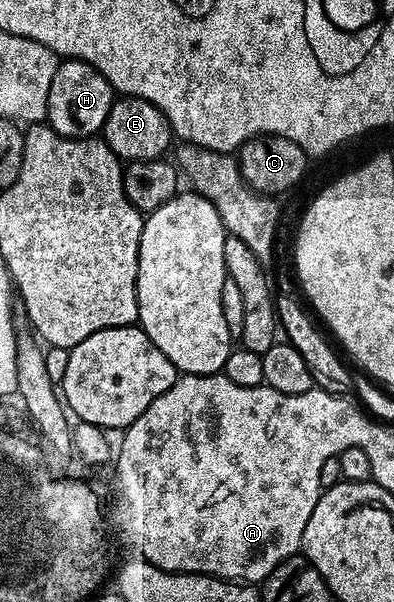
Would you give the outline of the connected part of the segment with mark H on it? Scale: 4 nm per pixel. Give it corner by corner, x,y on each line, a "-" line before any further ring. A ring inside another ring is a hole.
68,58
60,61
49,84
46,125
67,138
90,138
102,131
112,101
111,86
105,80
105,76
97,72
97,68
76,58

